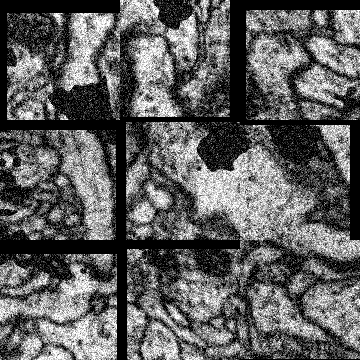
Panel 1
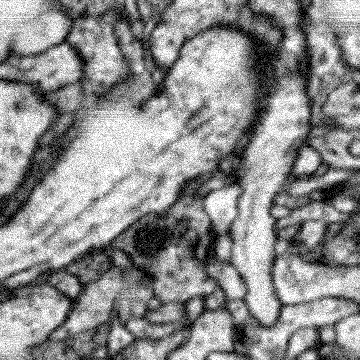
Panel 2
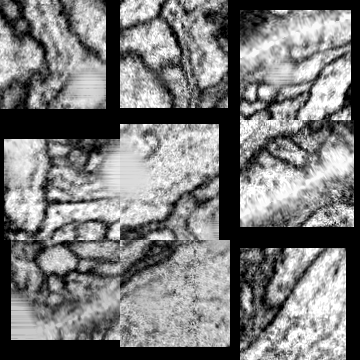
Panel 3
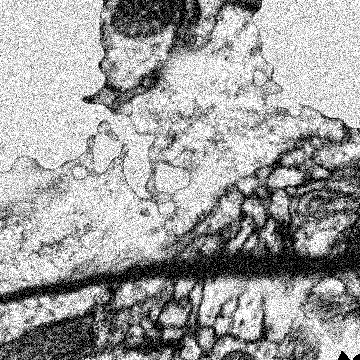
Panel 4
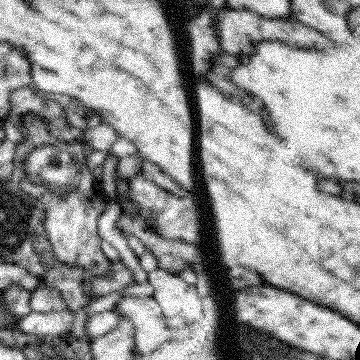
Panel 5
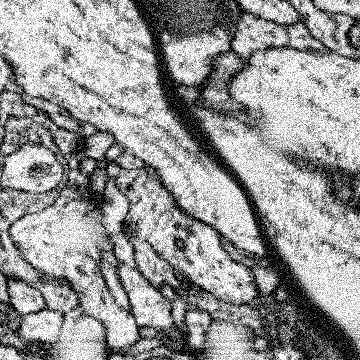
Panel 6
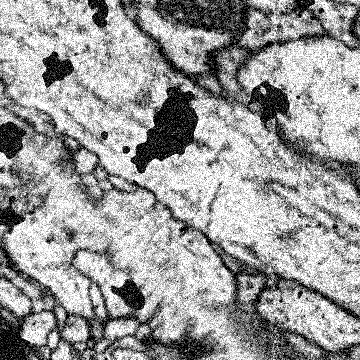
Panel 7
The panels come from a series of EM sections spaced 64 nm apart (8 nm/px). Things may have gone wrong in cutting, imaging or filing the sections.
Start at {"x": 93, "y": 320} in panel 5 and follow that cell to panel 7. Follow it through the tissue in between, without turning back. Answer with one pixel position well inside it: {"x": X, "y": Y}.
{"x": 75, "y": 330}

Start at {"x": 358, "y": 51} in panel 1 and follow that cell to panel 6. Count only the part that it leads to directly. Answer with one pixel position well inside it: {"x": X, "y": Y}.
{"x": 263, "y": 1}

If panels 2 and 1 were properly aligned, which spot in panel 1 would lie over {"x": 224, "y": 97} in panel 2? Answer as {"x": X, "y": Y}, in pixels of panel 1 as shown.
{"x": 126, "y": 86}

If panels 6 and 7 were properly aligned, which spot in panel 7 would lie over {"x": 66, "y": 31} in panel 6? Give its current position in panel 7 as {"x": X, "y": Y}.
{"x": 66, "y": 48}

